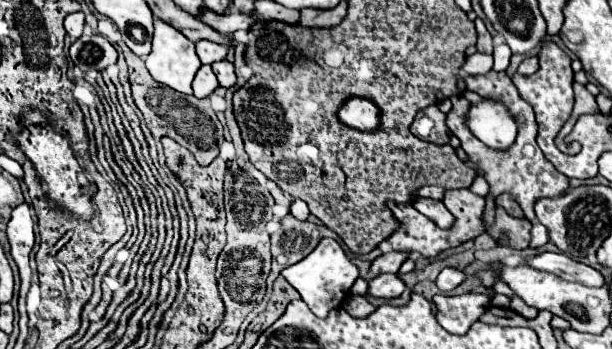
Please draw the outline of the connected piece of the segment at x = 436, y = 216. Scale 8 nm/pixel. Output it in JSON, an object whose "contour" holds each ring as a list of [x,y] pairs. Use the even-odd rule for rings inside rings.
{"contour":[[[419,199],[413,205],[419,213],[423,213],[425,217],[429,217],[439,229],[451,229],[455,223],[455,217],[451,215],[451,211],[443,205],[443,201],[435,201],[435,199]]]}

